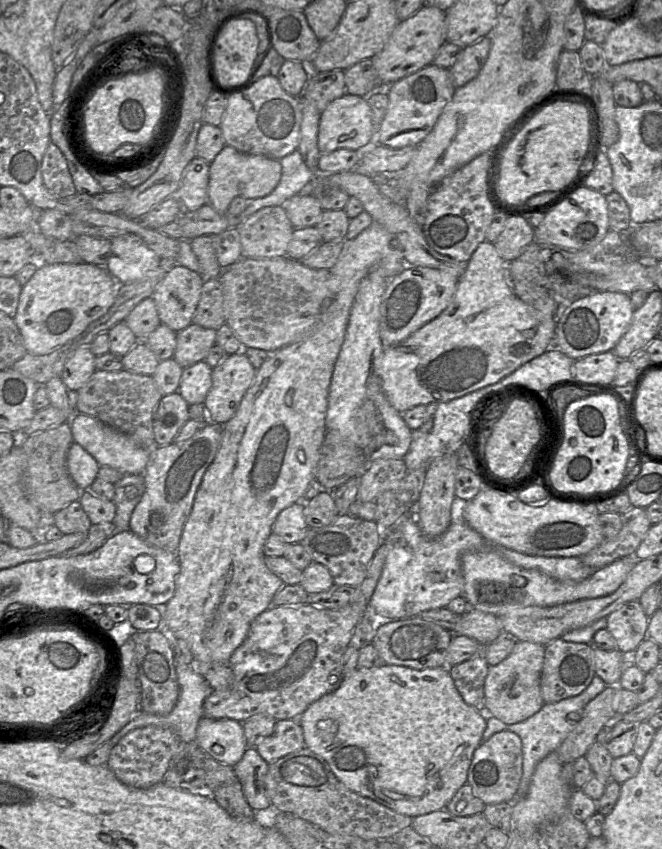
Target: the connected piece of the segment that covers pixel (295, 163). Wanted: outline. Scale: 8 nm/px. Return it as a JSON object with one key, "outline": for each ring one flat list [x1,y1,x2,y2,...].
{"outline":[[294,150,279,161,282,172,278,185,268,195,249,200,248,206,242,213,242,218,248,218,264,207,283,206,287,199,305,192,314,181,315,173,305,164,298,150]]}

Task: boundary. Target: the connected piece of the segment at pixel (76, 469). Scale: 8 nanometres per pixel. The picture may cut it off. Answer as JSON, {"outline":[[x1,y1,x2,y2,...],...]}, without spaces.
{"outline":[[72,443,67,452,67,469,76,486,84,491,98,476,100,465,81,445]]}

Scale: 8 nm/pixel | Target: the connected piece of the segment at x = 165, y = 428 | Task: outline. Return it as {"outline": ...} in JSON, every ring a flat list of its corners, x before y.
{"outline":[[178,391,163,395,153,415,155,445,174,442,181,427,189,419,189,404]]}

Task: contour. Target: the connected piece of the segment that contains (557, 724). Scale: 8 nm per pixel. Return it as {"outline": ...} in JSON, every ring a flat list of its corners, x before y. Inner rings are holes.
{"outline":[[594,675,588,687,579,695,555,703,544,703,537,713,524,721,515,724,506,724,495,717,487,718,487,725,483,732,481,742,487,741,493,734,503,730,512,731,521,739,523,755,522,777,515,799,520,799,527,793,538,763,561,745,566,736,580,720,581,713,586,704,600,694,606,687,605,682,599,676]]}

